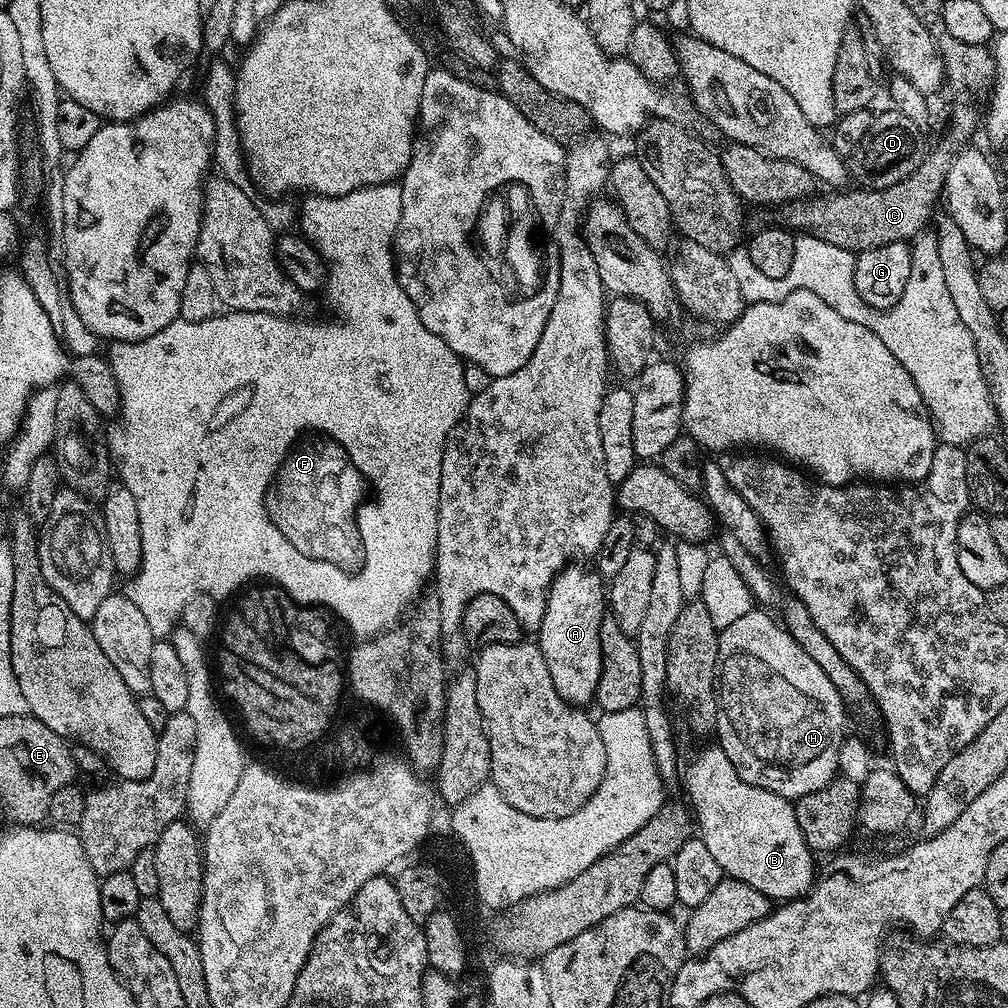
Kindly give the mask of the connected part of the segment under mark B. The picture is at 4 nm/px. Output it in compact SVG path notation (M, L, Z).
M719 746L702 749L686 764L682 772L683 784L688 791L687 803L698 829L698 839L706 842L706 847L724 871L725 877L746 882L746 886L754 886L754 890L758 890L772 902L799 900L812 891L818 868L816 872L815 866L812 865L814 853L808 847L806 838L802 838L802 830L798 830L796 806L793 801L765 788L742 782L738 770L734 770L734 762L726 758Z

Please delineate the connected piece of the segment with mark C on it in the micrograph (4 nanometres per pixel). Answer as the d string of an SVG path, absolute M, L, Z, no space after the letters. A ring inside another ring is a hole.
M958 109L948 124L948 133L933 148L931 145L925 151L924 161L918 170L902 178L902 182L894 182L894 186L885 188L855 190L856 192L832 190L827 193L829 196L813 194L802 200L791 200L779 209L779 223L793 233L817 236L822 238L822 242L830 242L830 246L838 246L853 254L874 250L890 242L908 242L919 237L927 229L924 227L933 223L936 203L941 203L944 195L944 183L950 174L952 158L971 141L968 139L976 124L978 128L978 116L976 120L970 109Z

